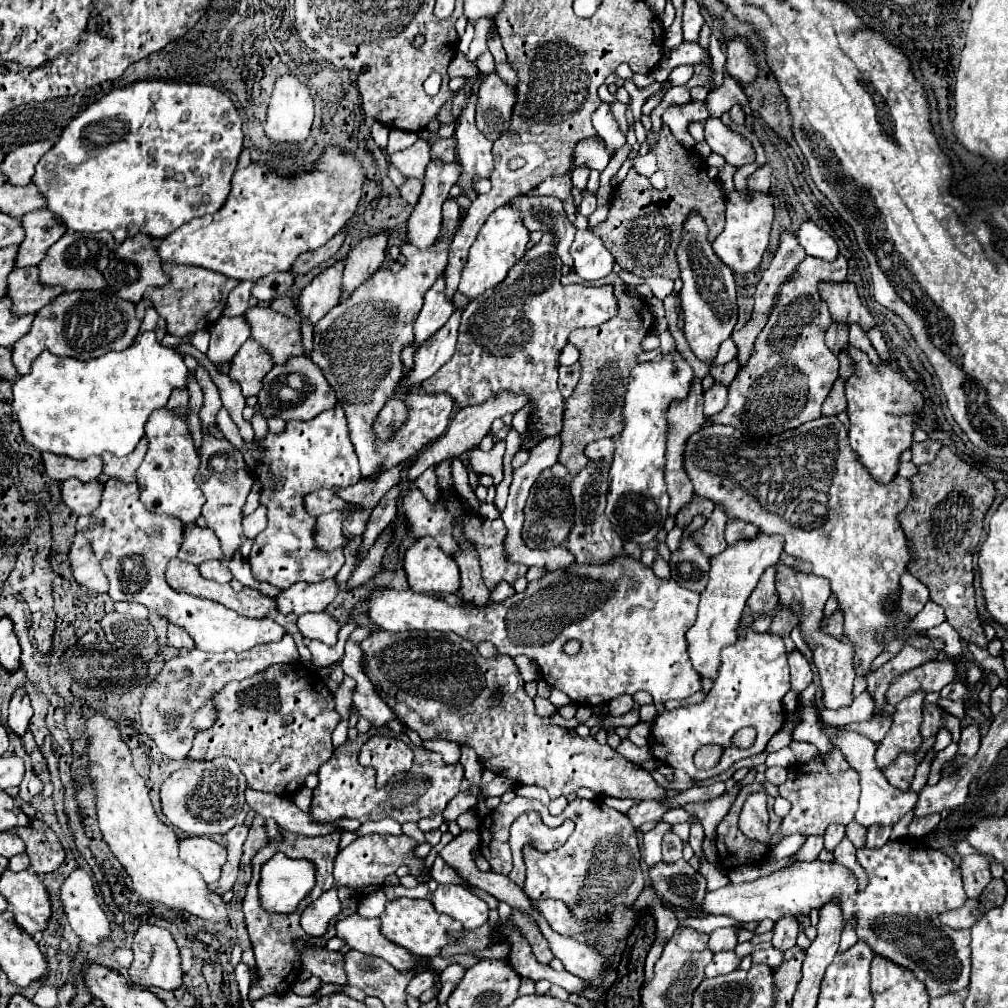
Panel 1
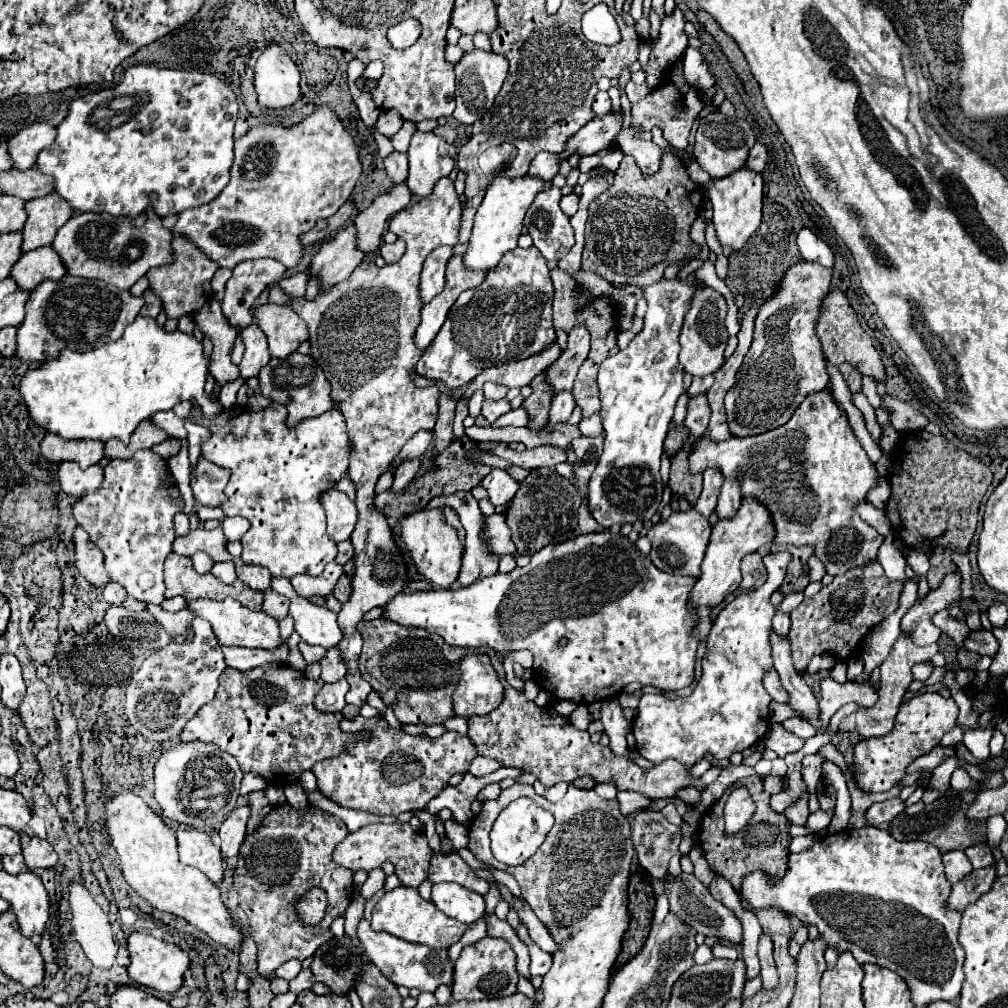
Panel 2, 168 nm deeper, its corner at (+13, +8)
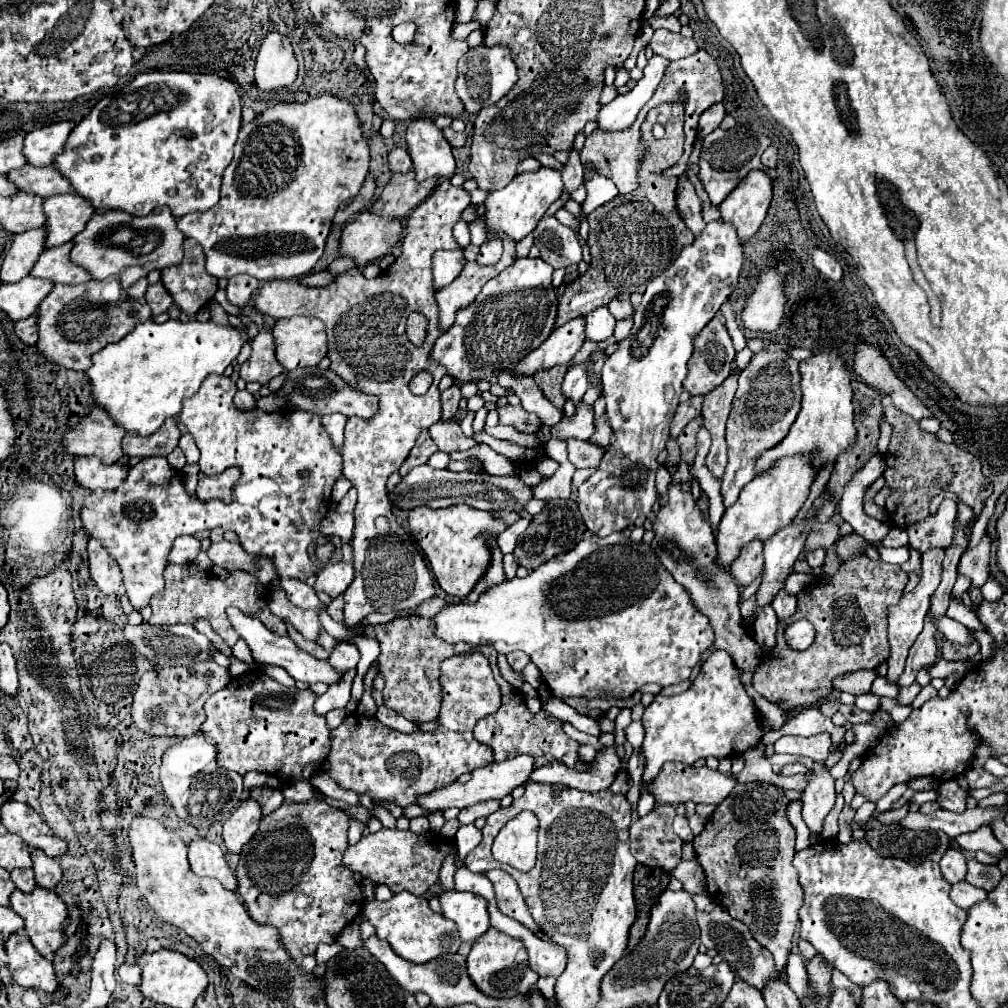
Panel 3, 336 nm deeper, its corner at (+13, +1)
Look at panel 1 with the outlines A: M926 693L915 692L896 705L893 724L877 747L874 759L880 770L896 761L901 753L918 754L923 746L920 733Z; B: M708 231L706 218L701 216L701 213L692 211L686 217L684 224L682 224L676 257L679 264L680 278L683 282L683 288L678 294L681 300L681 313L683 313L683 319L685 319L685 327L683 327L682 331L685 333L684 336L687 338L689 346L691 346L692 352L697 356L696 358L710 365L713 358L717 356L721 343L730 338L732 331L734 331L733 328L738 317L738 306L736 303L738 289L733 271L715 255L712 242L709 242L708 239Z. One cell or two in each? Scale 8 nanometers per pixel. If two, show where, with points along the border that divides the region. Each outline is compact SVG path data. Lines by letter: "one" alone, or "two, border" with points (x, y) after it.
A: one
B: one

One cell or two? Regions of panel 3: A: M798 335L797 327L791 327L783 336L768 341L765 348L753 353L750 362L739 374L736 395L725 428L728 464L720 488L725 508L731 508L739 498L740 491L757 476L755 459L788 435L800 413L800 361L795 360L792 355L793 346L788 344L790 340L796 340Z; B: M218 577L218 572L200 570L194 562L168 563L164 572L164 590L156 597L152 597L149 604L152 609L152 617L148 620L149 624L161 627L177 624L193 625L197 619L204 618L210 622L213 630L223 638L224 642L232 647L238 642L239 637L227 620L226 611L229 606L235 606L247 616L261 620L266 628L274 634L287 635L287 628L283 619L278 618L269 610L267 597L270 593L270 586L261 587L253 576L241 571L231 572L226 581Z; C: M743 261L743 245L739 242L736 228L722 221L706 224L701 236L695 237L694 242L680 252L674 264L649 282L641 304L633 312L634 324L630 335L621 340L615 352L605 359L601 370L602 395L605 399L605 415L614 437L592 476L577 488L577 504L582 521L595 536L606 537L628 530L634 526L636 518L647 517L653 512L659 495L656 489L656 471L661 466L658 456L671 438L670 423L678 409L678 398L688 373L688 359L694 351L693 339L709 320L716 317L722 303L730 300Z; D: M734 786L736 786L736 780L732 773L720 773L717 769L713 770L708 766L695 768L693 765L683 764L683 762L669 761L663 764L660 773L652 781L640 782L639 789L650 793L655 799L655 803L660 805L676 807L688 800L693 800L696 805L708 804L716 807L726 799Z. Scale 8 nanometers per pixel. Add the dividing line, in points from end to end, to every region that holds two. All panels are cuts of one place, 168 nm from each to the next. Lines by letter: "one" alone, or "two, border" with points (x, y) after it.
A: one
B: one
C: one
D: one

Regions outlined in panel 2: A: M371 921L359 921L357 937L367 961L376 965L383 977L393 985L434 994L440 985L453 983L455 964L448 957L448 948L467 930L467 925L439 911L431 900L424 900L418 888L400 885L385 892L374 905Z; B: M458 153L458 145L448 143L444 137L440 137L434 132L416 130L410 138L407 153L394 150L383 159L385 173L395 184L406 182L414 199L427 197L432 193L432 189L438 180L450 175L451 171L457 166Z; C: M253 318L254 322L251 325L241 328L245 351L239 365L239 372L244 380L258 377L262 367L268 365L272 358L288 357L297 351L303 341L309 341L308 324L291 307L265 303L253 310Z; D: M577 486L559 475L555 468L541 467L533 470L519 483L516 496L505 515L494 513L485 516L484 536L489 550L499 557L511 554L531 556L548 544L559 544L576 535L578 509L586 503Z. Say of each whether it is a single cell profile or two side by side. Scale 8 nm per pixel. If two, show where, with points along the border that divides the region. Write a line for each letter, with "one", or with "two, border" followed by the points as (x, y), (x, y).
A: two, border (370, 921), (374, 930), (389, 932), (429, 948), (447, 948)
B: two, border (407, 153), (408, 172), (405, 181)
C: two, border (254, 320), (266, 338), (268, 352), (272, 357)
D: two, border (505, 515), (504, 519), (509, 528), (510, 538), (517, 554)

